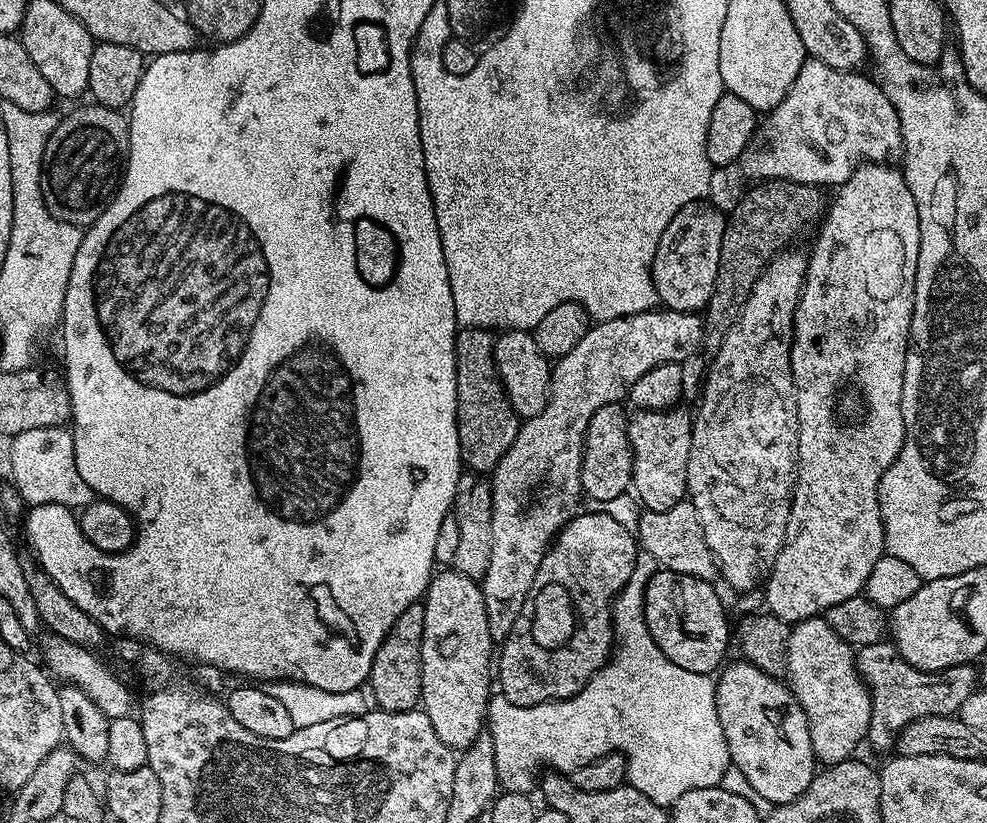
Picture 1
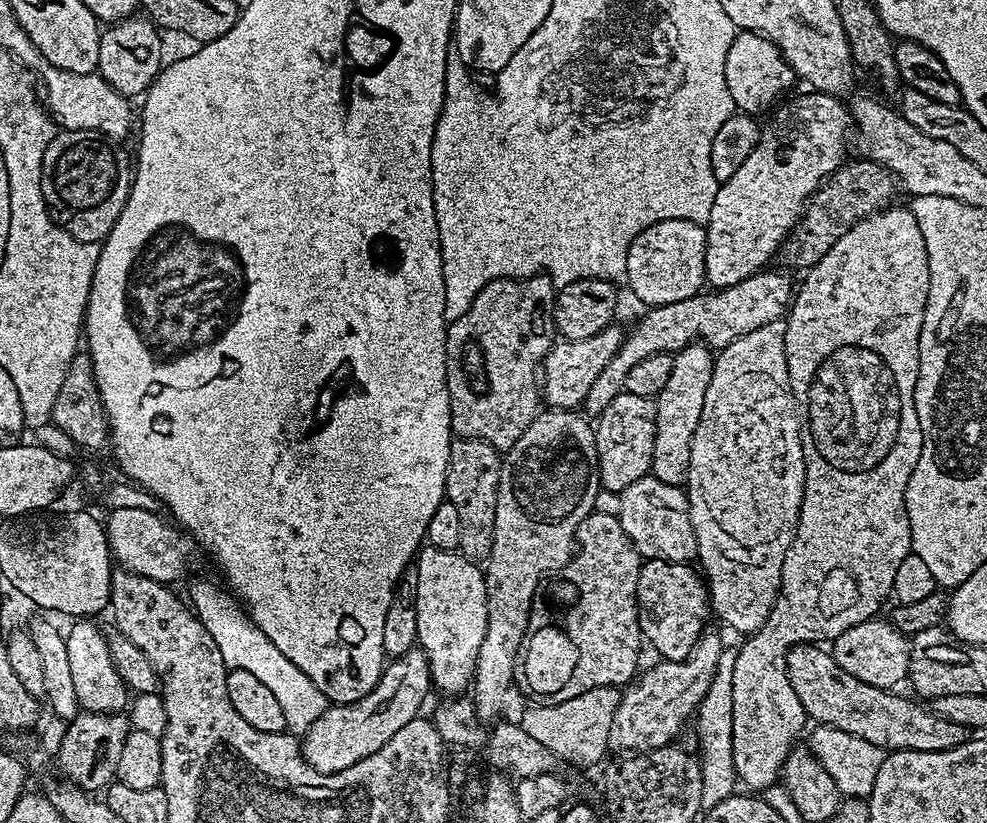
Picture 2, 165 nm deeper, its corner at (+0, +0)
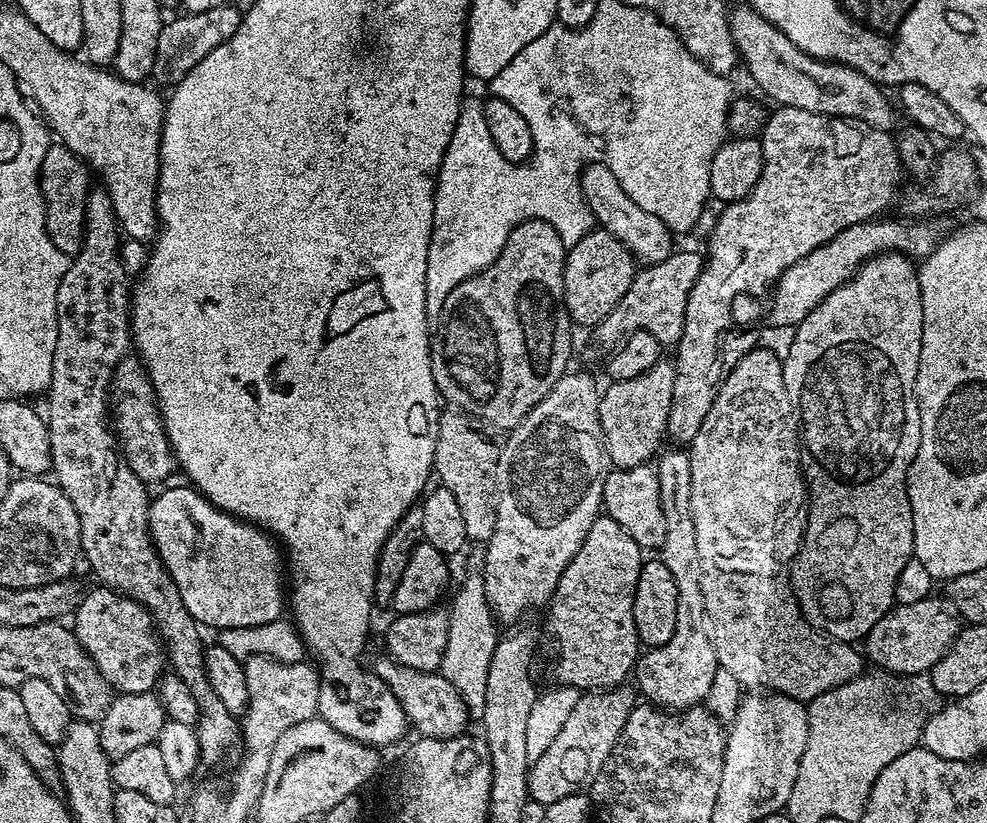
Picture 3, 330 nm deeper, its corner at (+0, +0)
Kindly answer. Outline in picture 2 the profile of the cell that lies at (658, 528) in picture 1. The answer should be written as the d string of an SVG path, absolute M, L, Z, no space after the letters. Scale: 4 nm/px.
M651 474L630 482L618 494L620 525L644 560L669 560L686 564L697 559L696 535L688 513L688 494L683 487L658 482Z

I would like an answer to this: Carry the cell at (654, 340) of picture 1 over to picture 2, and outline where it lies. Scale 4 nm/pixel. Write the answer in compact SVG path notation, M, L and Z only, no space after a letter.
M768 271L755 272L750 278L729 288L708 290L682 302L649 307L645 311L648 313L633 326L632 332L630 328L625 335L618 354L614 354L614 358L610 358L610 362L598 374L598 378L594 378L584 398L583 411L589 417L599 417L600 413L606 410L606 406L610 406L610 402L622 391L624 379L626 374L630 374L631 367L642 362L642 358L648 358L650 354L675 354L693 342L703 342L709 348L719 350L730 342L750 334L750 330L758 330L766 324L779 321L787 313L794 299L794 280L792 284L791 278L788 277L791 275L787 271Z

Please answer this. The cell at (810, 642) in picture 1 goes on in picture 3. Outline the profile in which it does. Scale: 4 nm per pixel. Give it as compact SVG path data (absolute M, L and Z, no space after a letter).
M929 598L913 604L896 604L864 637L862 652L871 663L873 660L880 667L877 669L893 677L911 678L928 674L952 647L961 627L961 621L943 599Z

